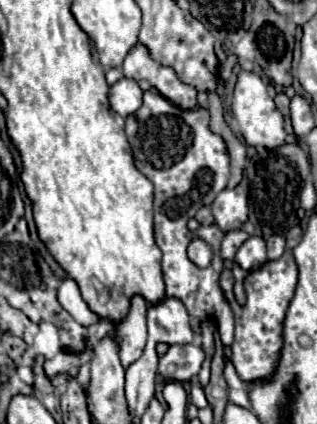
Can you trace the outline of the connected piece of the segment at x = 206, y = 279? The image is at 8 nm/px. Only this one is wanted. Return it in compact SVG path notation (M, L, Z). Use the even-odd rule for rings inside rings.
M146 91L142 107L126 117L126 135L132 147L132 157L142 175L146 175L154 183L154 237L156 245L162 251L162 271L166 283L166 295L178 297L188 315L192 329L196 331L202 321L210 319L220 325L220 339L224 345L232 345L234 341L234 317L224 293L220 289L220 273L224 269L220 259L220 247L224 234L217 225L201 228L195 232L188 231L186 223L194 217L194 213L210 205L214 197L228 185L230 175L230 157L222 137L214 135L208 129L208 111L206 109L190 109L176 111L176 105L170 105L160 93ZM160 157L166 157L174 165L174 173L160 173ZM192 239L202 239L212 247L212 263L202 269L194 265L186 249Z

